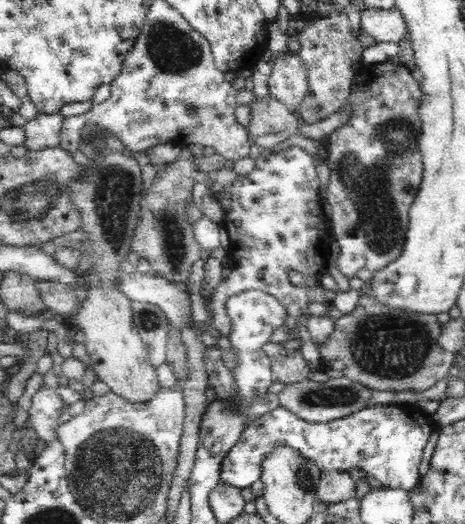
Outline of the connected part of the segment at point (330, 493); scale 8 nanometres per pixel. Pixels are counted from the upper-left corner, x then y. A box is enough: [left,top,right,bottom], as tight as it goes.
[316,471,356,506]

